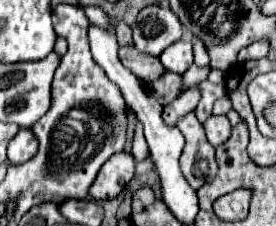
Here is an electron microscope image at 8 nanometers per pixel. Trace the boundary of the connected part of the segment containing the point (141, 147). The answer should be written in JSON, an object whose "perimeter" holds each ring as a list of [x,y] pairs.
{"perimeter":[[[137,125],[137,131],[135,131],[133,155],[135,155],[137,161],[139,161],[139,159],[145,159],[145,155],[147,155],[147,143],[145,143],[145,139],[143,139],[143,127],[141,127],[141,125]]]}

